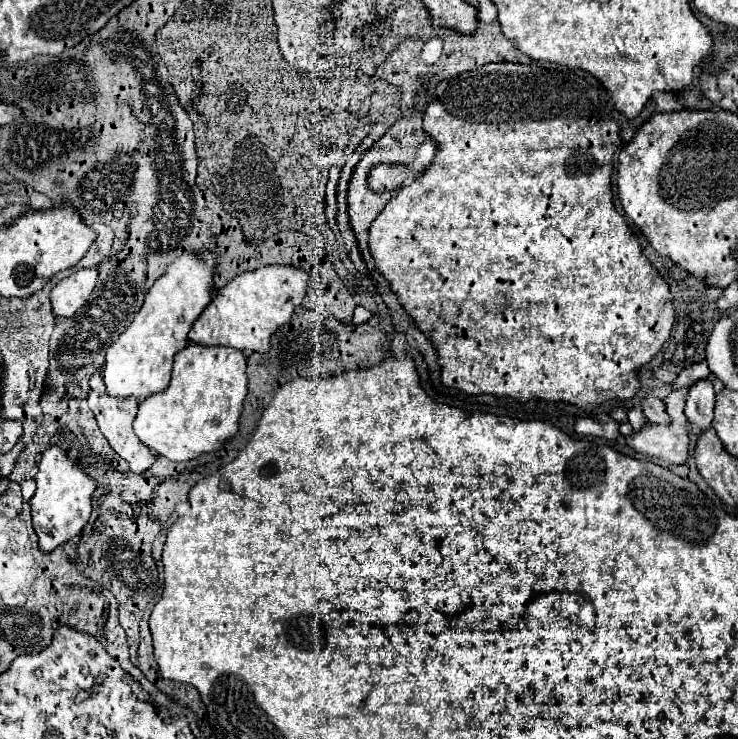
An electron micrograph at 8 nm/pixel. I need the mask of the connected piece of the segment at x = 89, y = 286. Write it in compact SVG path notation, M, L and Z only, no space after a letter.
M98 267L78 269L74 275L62 279L50 293L54 315L70 317L80 307L84 307L96 281L98 281Z

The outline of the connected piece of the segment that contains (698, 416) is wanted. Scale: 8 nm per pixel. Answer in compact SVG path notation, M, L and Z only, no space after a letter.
M710 379L692 383L686 397L686 417L698 429L708 429L714 415L714 387Z

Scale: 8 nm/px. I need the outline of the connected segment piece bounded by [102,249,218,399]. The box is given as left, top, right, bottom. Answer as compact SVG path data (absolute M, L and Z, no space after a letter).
M184 251L170 263L170 267L166 267L166 273L154 281L134 321L106 351L102 377L110 395L134 395L138 399L146 399L148 395L166 389L170 383L172 357L188 345L188 331L192 323L212 301L216 267L218 255L214 251Z

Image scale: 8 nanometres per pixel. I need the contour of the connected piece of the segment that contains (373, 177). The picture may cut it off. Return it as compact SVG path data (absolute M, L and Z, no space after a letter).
M378 163L370 169L368 177L368 187L372 191L398 191L402 185L408 185L414 181L422 171L414 169L412 165L402 165L402 163Z

